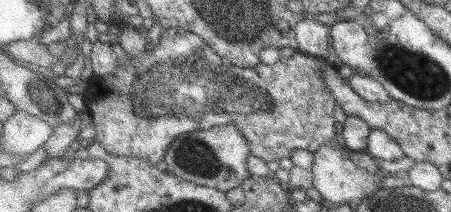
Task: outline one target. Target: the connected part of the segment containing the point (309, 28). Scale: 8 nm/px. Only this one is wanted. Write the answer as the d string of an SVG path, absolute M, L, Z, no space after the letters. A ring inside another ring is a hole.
M303 19L293 27L297 52L331 60L330 27L313 19Z

